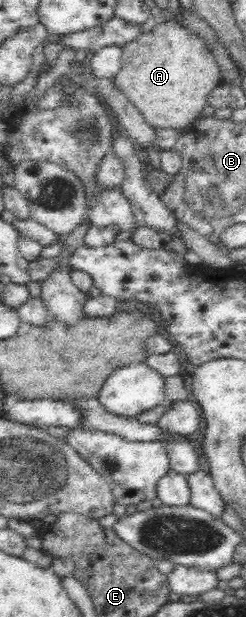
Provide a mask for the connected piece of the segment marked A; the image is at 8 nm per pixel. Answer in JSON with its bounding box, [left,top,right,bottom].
[112,18,221,130]

